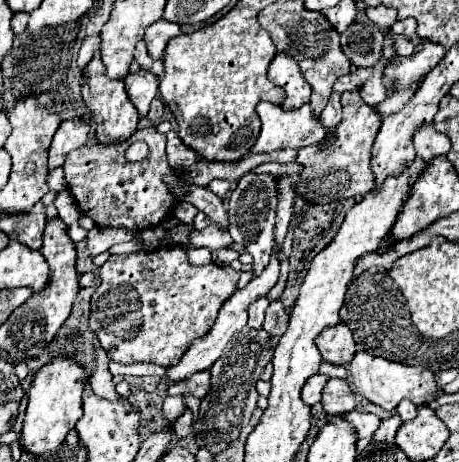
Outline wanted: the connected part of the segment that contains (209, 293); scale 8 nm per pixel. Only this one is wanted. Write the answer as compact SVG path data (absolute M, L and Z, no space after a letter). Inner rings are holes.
M179 244L159 246L145 254L111 254L109 260L99 268L101 284L95 288L91 296L89 326L93 328L101 342L101 348L113 362L151 362L157 366L173 366L179 362L179 358L195 338L201 338L209 332L219 308L237 290L239 276L241 274L231 266L217 266L215 262L205 266L191 266L187 262L185 248ZM143 270L151 270L153 280L145 280Z

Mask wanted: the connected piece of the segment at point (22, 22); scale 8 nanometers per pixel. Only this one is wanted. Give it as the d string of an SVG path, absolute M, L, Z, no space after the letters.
M17 12L14 13L11 20L11 28L15 34L23 32L29 21L29 13L27 12Z

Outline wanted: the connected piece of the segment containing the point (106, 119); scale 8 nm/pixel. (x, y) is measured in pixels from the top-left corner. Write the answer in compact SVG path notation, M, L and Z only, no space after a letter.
M99 52L93 56L91 64L85 66L83 70L83 100L91 112L91 118L97 124L95 130L95 138L99 144L111 144L111 142L121 142L125 138L129 138L135 130L137 130L137 122L139 122L139 112L133 108L133 104L129 102L125 88L123 88L123 80L111 80L105 76L105 66L101 62Z

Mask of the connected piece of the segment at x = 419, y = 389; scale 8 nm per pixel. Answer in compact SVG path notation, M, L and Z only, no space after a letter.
M359 350L355 354L355 358L349 364L353 382L355 382L355 390L367 398L369 402L385 408L385 410L393 410L401 400L411 400L415 406L425 406L429 402L433 402L437 398L439 386L437 386L437 378L423 366L407 366L407 364L397 364L391 360L385 360L381 356L373 356L367 354L363 350Z

